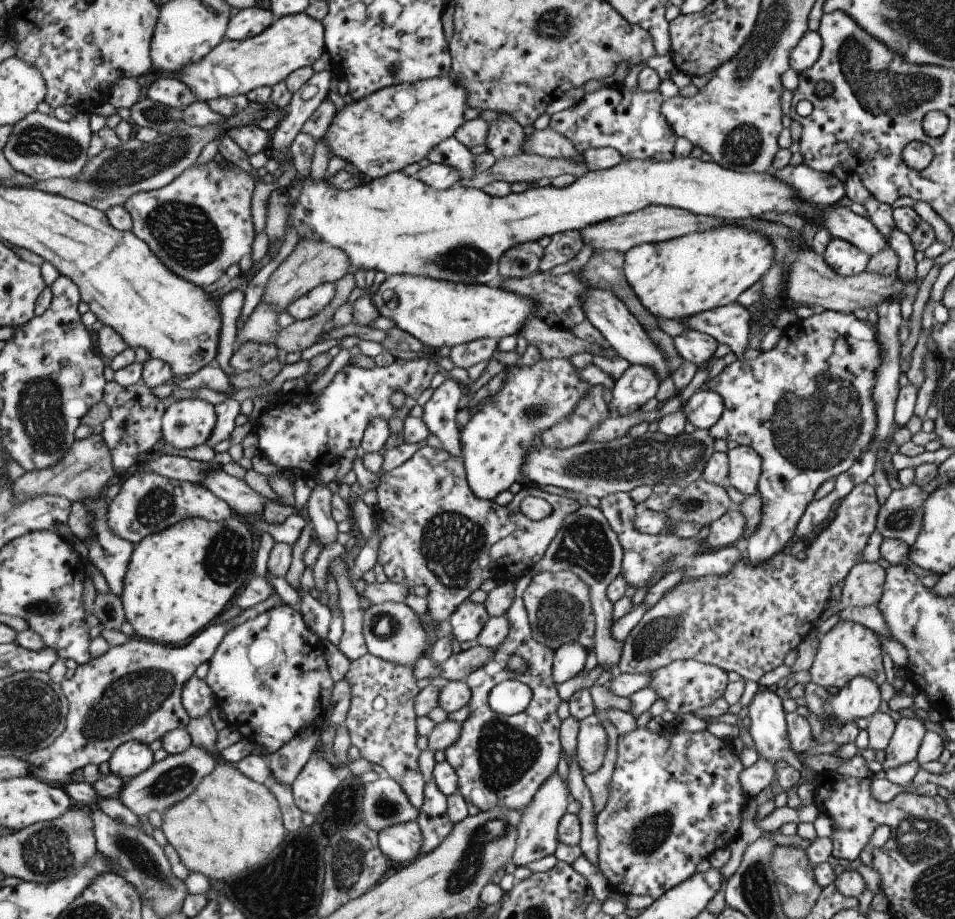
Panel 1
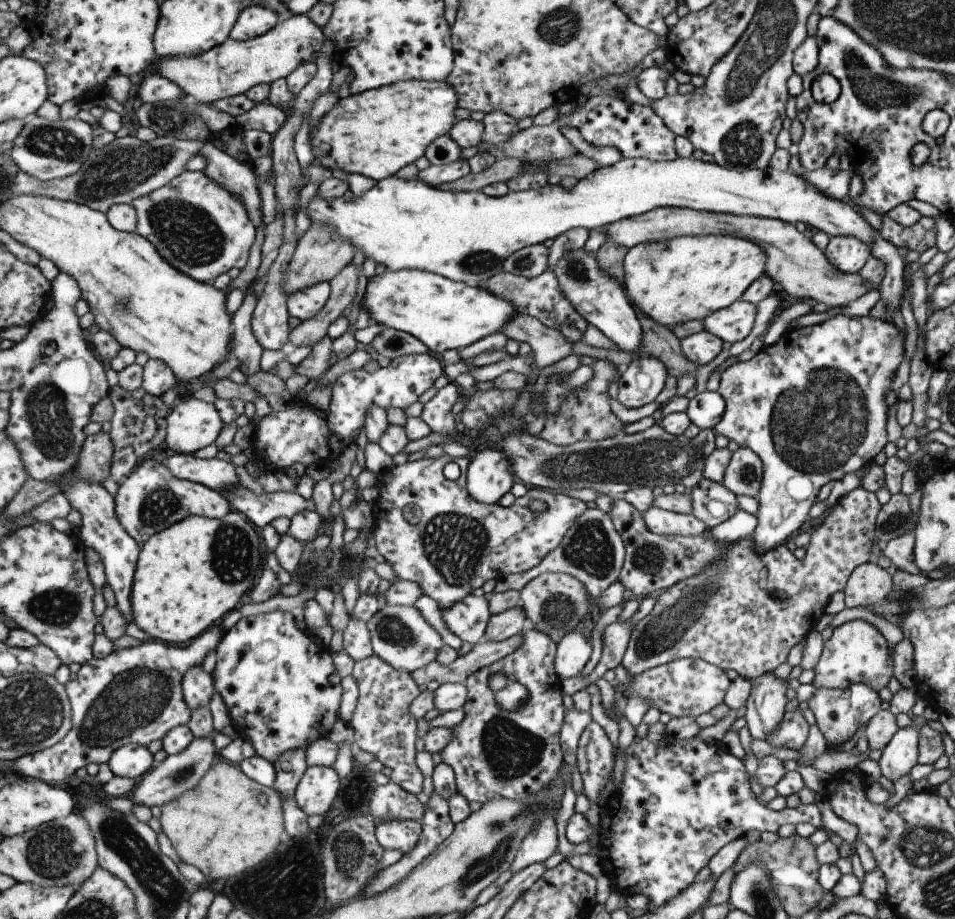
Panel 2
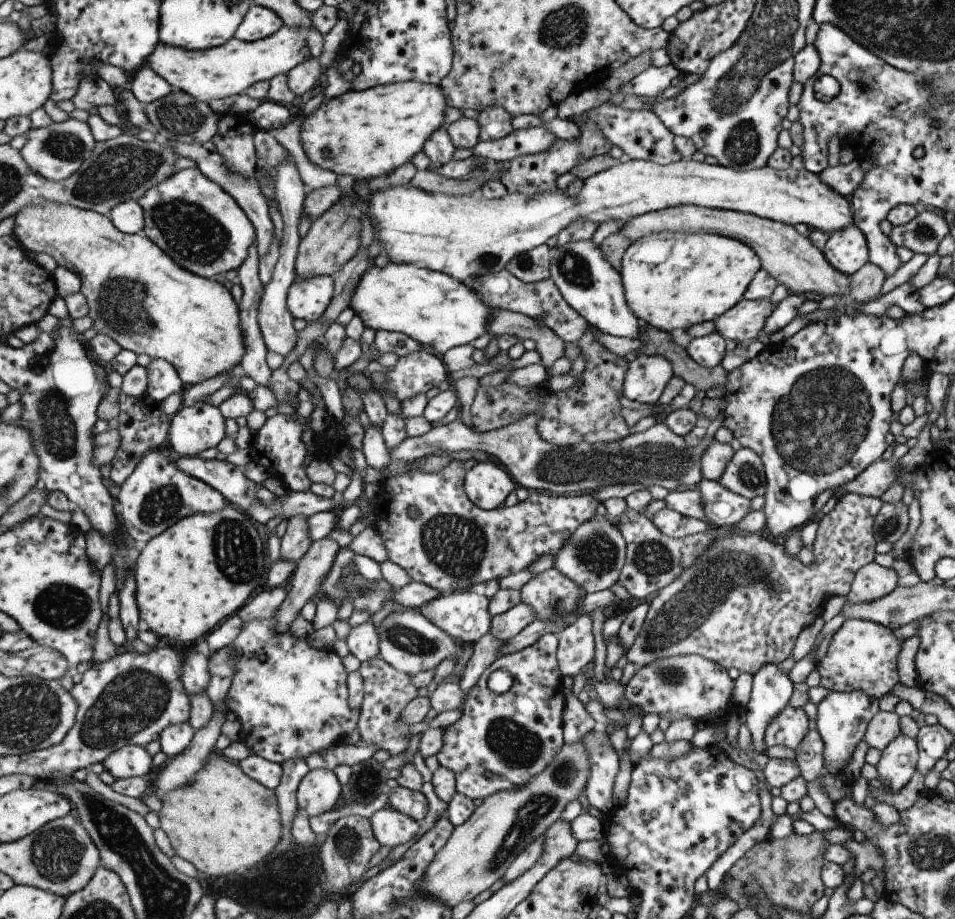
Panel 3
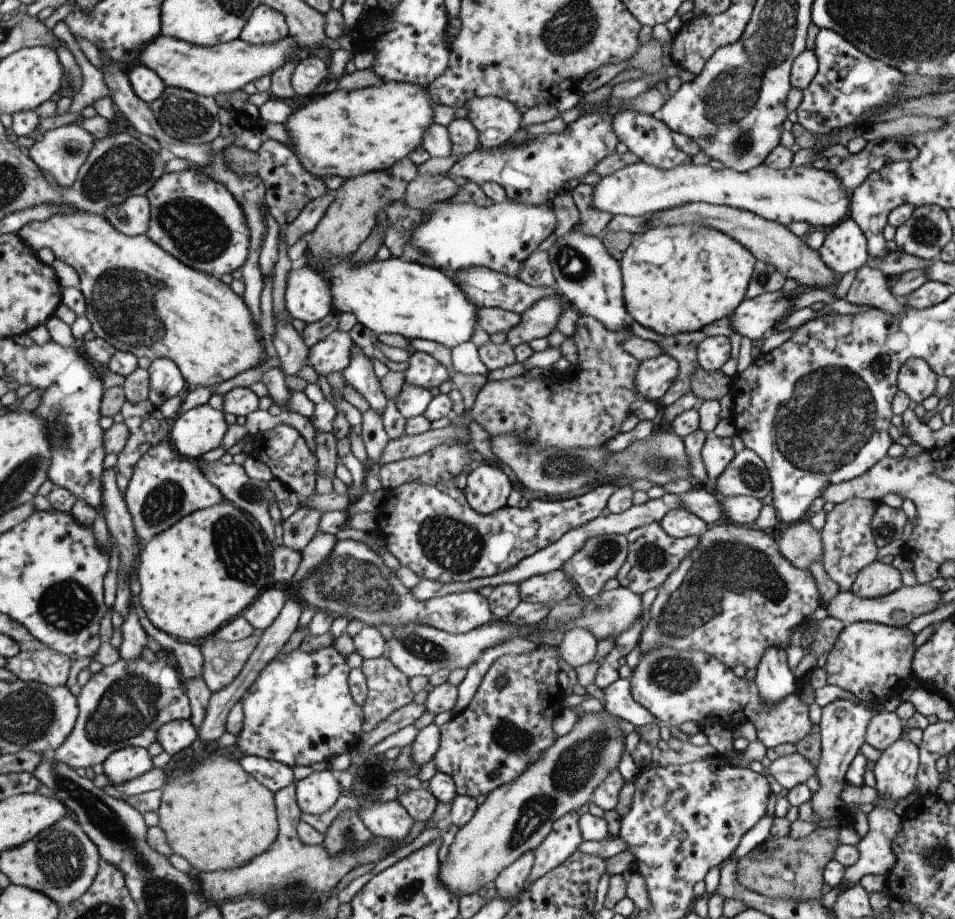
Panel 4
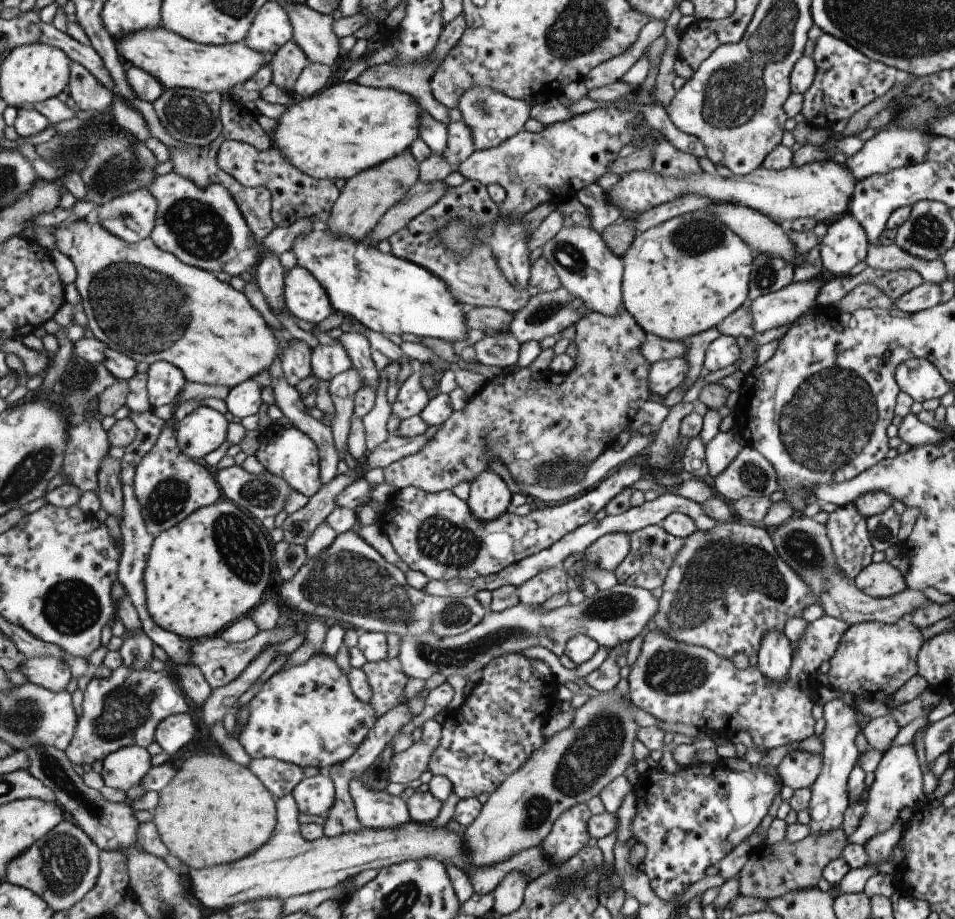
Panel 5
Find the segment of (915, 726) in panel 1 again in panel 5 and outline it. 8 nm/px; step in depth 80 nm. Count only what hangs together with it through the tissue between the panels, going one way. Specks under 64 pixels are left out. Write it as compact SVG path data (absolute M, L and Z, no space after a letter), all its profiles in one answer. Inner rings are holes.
M913 745L889 747L874 770L873 782L867 787L864 811L856 830L846 839L849 843L864 845L872 836L889 830L902 808L916 807L925 799L922 787L922 773L919 771Z

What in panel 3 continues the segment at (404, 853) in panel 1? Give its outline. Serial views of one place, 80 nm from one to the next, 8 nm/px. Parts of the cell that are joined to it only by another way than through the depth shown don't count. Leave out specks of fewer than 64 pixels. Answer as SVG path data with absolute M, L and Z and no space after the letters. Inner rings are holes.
M385 806L370 816L375 836L382 845L401 846L413 840L419 832L418 820L393 807Z

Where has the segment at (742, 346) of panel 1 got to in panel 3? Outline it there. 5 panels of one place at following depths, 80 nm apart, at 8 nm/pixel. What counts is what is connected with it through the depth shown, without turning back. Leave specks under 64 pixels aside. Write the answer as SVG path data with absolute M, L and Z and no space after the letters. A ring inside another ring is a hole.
M769 297L759 300L741 298L735 306L714 318L713 322L716 326L716 332L723 338L735 340L736 343L748 344L751 341L763 339L761 330L764 327L765 319L773 312L774 308L775 305L769 301Z

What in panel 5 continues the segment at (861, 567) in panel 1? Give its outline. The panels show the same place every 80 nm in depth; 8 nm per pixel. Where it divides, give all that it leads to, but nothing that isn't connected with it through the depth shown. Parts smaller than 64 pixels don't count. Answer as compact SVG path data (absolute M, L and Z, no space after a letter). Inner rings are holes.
M869 563L854 578L857 590L870 597L890 597L906 588L904 578L890 563Z

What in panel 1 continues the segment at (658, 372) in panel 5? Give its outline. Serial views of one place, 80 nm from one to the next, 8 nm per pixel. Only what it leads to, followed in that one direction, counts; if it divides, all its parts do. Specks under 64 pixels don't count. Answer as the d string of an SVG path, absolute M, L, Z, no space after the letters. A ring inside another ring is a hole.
M630 364L621 376L614 380L612 399L608 411L616 410L617 416L627 416L653 398L658 391L660 379L652 368Z

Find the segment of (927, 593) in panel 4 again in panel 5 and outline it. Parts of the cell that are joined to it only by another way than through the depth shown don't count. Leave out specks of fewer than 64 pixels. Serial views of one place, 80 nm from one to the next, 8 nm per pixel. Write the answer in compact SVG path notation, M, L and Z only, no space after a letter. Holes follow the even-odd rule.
M803 514L791 516L783 524L777 525L769 532L775 552L782 561L799 575L815 597L825 615L843 620L848 625L863 621L877 621L880 623L894 623L921 605L924 605L929 596L922 591L903 589L899 594L890 597L870 597L857 590L854 579L842 575L836 565L836 556L826 535L826 526L819 524L812 517Z

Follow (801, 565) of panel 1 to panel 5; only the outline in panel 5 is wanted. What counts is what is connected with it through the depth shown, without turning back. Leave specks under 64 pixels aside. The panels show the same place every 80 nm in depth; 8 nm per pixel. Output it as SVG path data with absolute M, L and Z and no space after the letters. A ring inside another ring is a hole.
M849 503L830 512L824 525L840 573L854 579L871 563L874 552L866 519L855 510L853 503ZM733 520L717 523L708 531L696 530L682 538L682 547L675 553L661 586L662 594L651 628L659 629L674 641L708 648L726 659L731 659L734 652L743 652L748 657L757 652L759 641L767 631L781 631L787 618L799 617L804 606L815 603L804 580L775 552L769 532Z

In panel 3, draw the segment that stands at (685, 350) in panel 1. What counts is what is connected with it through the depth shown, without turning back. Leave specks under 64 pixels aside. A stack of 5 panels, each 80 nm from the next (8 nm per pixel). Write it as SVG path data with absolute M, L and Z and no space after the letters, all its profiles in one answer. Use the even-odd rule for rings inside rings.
M711 333L702 337L694 337L685 348L686 353L702 367L712 369L720 364L726 354L725 338L721 335Z

